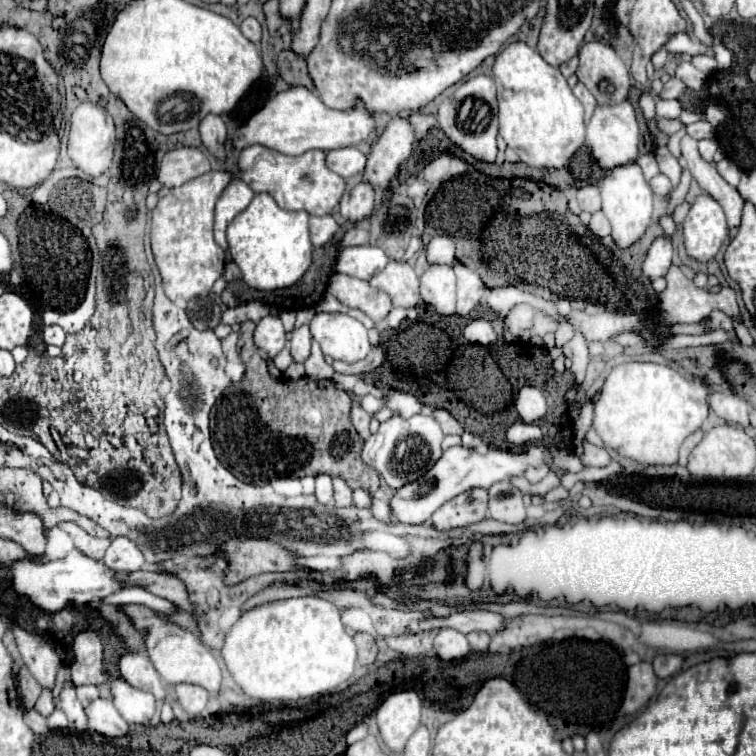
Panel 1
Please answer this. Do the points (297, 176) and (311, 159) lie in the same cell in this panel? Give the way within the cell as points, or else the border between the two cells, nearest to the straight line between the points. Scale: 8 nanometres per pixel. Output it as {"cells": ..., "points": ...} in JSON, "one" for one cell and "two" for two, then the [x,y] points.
{"cells":"one","points":[[299,165]]}

